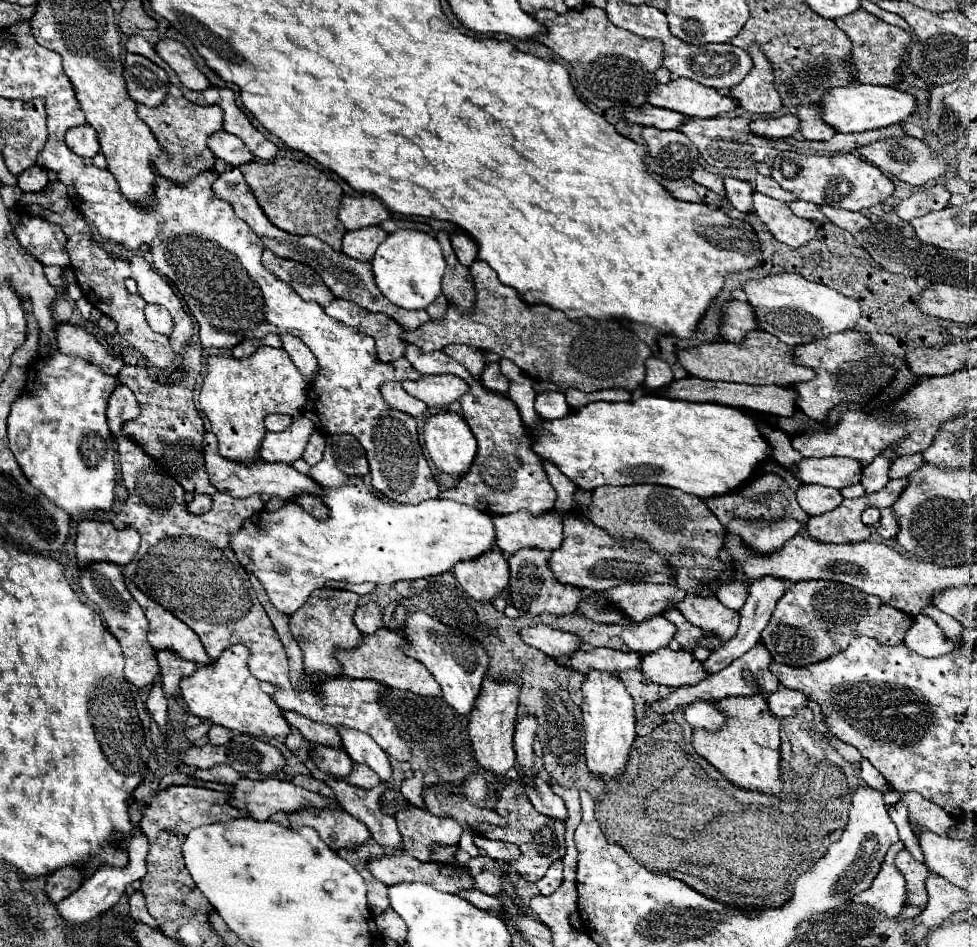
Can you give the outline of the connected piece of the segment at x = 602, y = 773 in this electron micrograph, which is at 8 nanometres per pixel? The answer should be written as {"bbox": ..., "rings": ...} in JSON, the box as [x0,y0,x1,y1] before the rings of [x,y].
{"bbox":[582,670,636,780],"rings":[[[600,670],[588,672],[582,684],[582,692],[584,692],[582,718],[584,718],[584,732],[586,732],[586,766],[594,778],[616,780],[628,766],[630,748],[636,738],[632,696],[626,692],[618,676]]]}

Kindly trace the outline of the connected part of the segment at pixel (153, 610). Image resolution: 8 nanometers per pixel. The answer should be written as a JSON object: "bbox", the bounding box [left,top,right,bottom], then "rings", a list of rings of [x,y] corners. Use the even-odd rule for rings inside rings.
{"bbox":[126,582,212,666],"rings":[[[126,582],[130,594],[136,598],[136,602],[142,606],[150,630],[148,630],[148,642],[154,650],[170,650],[178,654],[182,660],[196,662],[198,666],[210,666],[212,660],[204,652],[204,646],[200,644],[200,638],[180,620],[176,620],[168,610],[160,608],[154,600],[144,596],[138,588],[134,588],[132,582]]]}

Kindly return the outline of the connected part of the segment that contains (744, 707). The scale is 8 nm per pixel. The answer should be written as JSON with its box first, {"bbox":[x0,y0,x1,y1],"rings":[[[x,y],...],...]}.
{"bbox":[692,694,782,796],"rings":[[[754,694],[754,696],[738,696],[738,698],[722,698],[718,700],[720,708],[728,712],[728,724],[720,728],[720,732],[700,732],[694,730],[692,734],[692,744],[696,752],[706,758],[728,782],[742,790],[754,790],[754,792],[764,792],[764,794],[774,794],[778,796],[782,792],[782,756],[780,756],[780,724],[778,720],[768,712],[766,708],[766,696],[764,694]]]}

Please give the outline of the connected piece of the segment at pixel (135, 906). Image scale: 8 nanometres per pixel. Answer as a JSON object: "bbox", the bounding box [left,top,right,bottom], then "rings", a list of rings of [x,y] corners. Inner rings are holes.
{"bbox":[130,890,158,928],"rings":[[[140,890],[130,894],[130,916],[132,916],[132,920],[138,920],[138,922],[142,922],[150,928],[158,928],[156,920],[146,910],[146,902],[144,902],[144,896],[142,896]]]}

